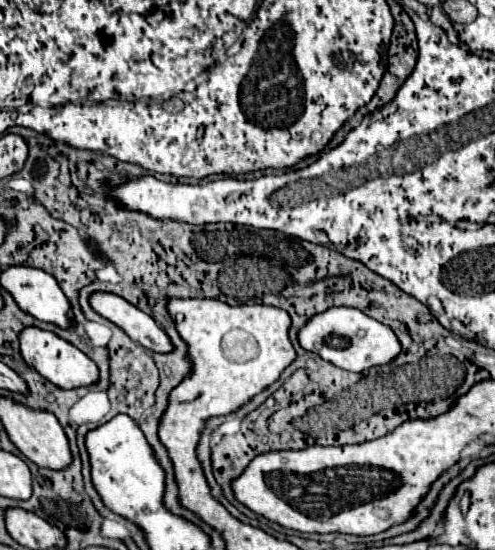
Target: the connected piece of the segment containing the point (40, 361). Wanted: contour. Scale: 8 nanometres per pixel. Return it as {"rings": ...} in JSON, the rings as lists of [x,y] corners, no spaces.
{"rings":[[[29,325],[29,327],[23,327],[21,333],[17,333],[17,341],[19,341],[19,349],[21,349],[25,363],[37,369],[45,379],[49,379],[57,387],[73,389],[81,385],[91,385],[99,379],[97,365],[83,351],[79,351],[75,345],[61,339],[53,331],[45,331],[35,325]]]}

